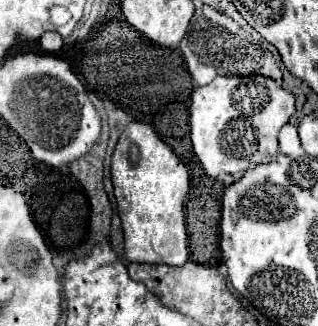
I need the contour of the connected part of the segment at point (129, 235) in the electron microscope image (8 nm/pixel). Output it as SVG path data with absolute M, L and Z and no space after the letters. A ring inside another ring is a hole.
M131 121L125 127L113 153L111 179L115 185L117 209L127 239L127 261L165 263L175 267L183 265L189 259L185 229L189 171L151 125Z

